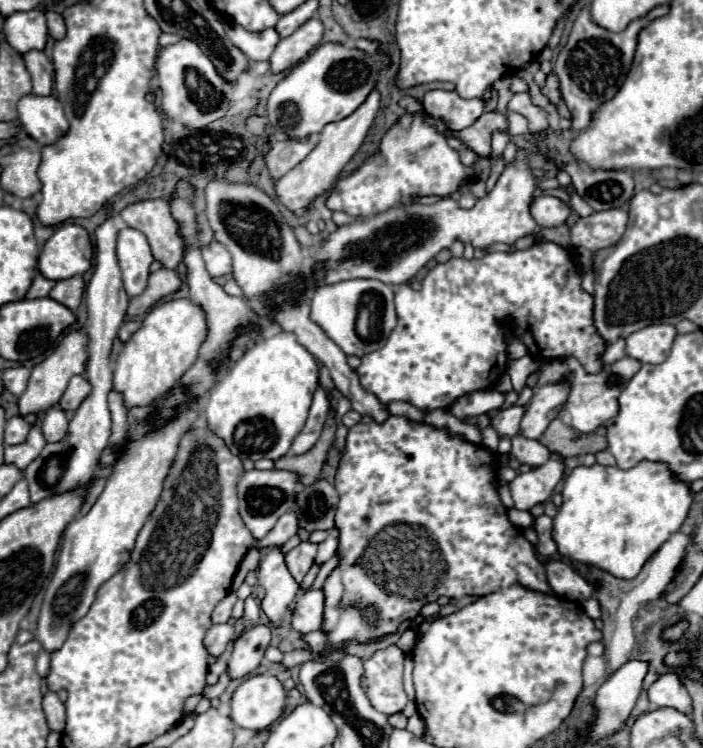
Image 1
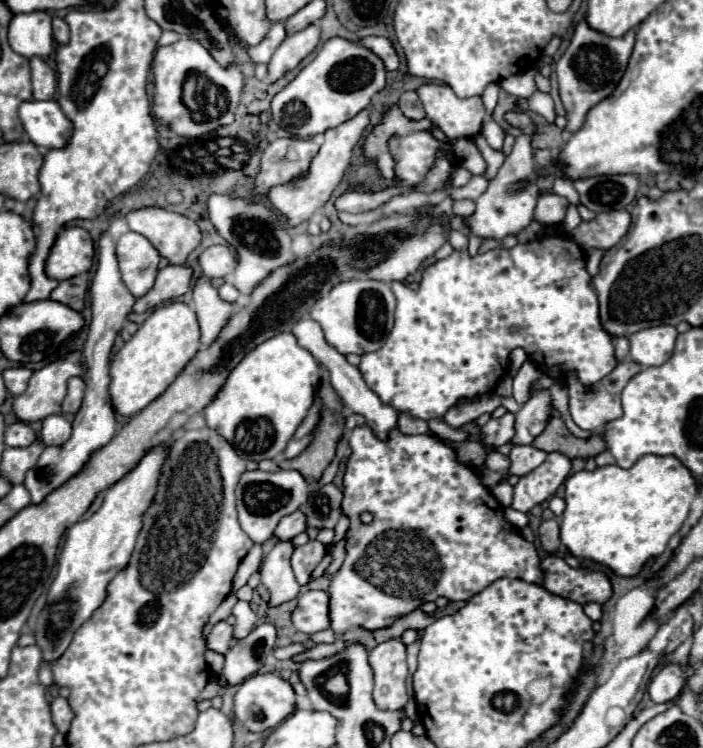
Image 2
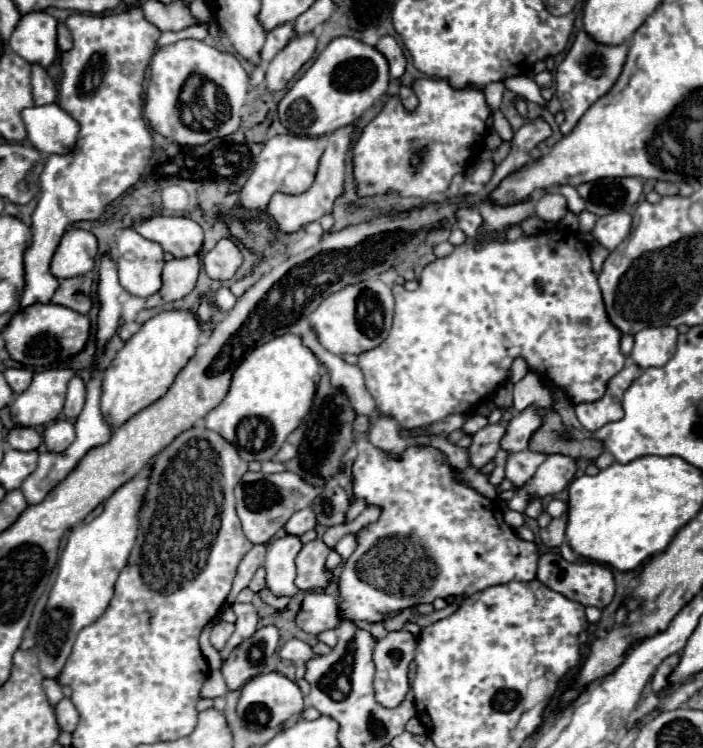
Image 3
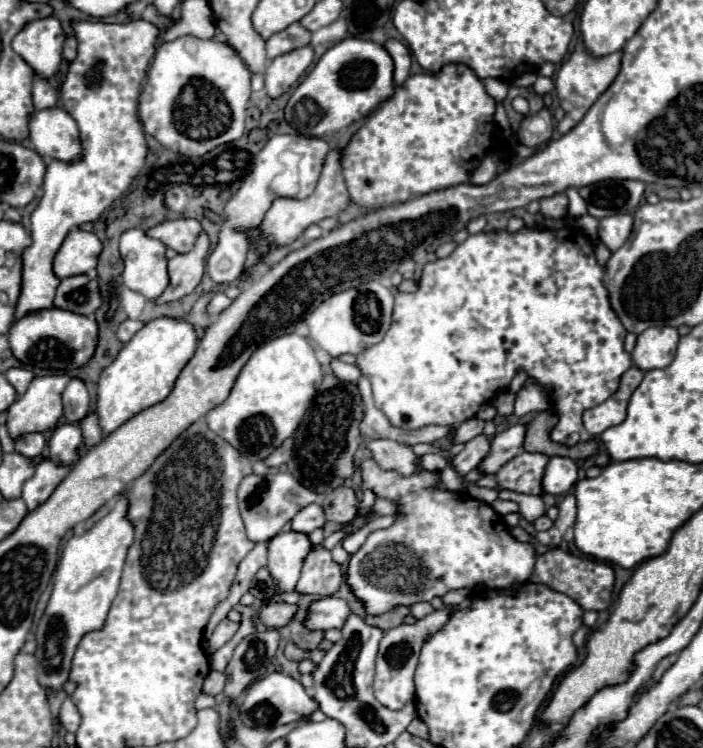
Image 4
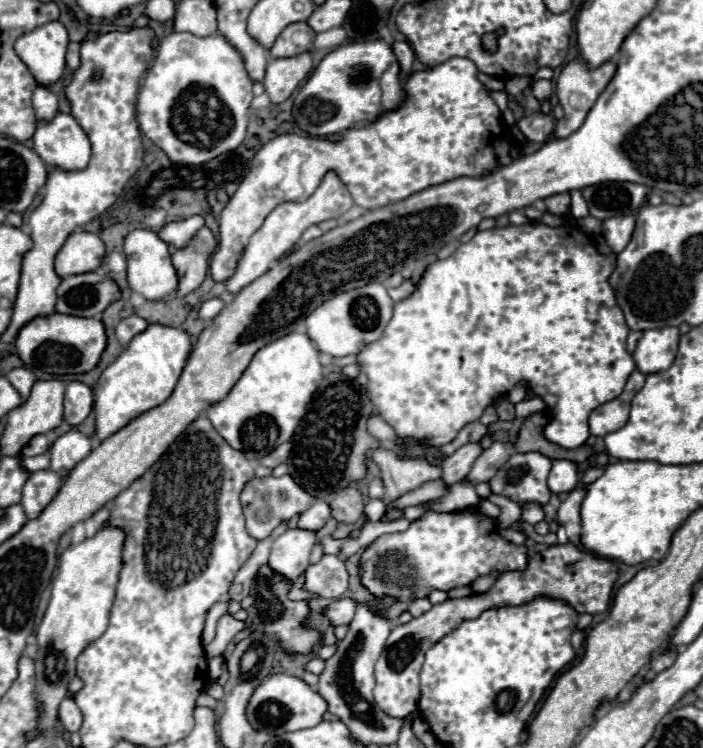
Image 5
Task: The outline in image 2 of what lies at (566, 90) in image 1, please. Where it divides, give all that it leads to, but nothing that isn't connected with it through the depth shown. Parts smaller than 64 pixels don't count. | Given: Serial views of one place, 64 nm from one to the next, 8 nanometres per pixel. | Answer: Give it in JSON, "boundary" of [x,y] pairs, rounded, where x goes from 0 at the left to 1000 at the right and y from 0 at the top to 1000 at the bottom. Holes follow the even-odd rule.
{"boundary":[[[825,29],[819,35],[811,61],[805,64],[802,75],[791,83],[794,120],[797,120],[799,139],[805,144],[805,160],[808,160],[802,174],[819,176],[831,166],[834,150],[845,139],[851,139],[853,134],[871,126],[871,120],[876,118],[876,112],[882,110],[890,94],[899,61],[902,61],[902,40],[896,40],[885,51],[868,51],[842,40],[834,29]]]}

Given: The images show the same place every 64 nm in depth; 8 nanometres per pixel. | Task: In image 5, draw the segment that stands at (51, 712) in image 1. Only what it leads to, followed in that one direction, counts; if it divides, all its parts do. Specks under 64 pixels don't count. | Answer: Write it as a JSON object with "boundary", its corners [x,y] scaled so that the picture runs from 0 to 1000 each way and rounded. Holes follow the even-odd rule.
{"boundary":[[[94,933],[85,941],[85,963],[97,979],[111,979],[117,971],[117,952],[102,933]]]}

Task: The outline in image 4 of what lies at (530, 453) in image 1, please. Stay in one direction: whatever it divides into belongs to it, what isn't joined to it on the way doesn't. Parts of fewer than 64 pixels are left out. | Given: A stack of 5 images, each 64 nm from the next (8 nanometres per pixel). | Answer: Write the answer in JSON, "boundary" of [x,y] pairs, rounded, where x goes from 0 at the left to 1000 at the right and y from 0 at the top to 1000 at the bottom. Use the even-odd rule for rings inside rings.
{"boundary":[[[740,604],[706,634],[708,655],[731,655],[737,660],[774,663],[771,639],[774,639],[774,626],[780,615],[782,615],[780,610],[765,604],[760,607]]]}

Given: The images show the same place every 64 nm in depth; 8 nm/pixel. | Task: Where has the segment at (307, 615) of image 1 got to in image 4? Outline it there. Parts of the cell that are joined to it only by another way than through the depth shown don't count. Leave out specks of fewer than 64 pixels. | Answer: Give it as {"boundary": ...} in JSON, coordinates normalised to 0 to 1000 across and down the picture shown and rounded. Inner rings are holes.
{"boundary":[[[469,797],[447,805],[441,810],[441,821],[435,826],[435,837],[441,842],[469,842],[469,840],[486,840],[489,829],[501,821],[492,802]]]}

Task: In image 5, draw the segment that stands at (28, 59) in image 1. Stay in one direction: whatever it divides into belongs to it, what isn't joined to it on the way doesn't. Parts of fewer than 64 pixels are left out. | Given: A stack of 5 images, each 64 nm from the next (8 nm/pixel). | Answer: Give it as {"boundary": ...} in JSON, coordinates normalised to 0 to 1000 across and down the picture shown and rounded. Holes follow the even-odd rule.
{"boundary":[[[54,115],[48,120],[46,142],[48,142],[51,158],[60,160],[60,163],[68,163],[68,160],[74,160],[83,152],[83,131],[80,131],[80,126],[74,126],[63,115]]]}

